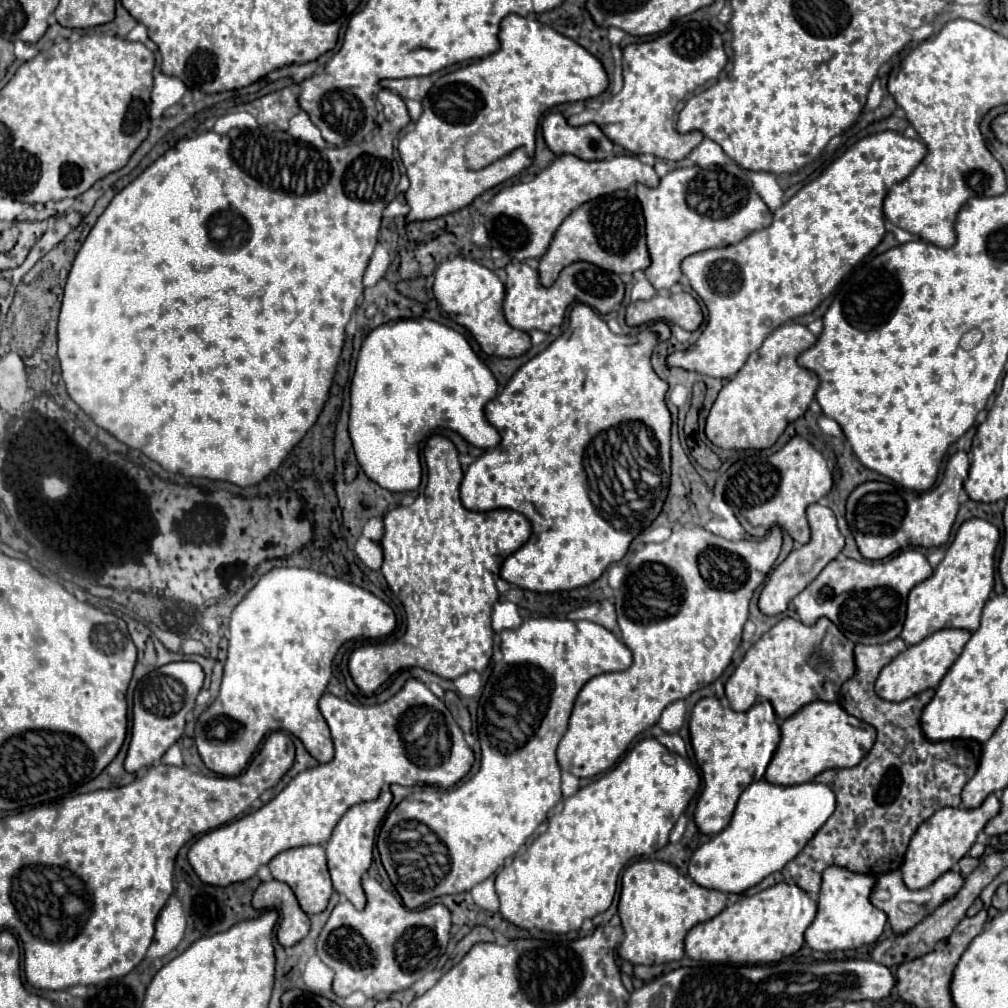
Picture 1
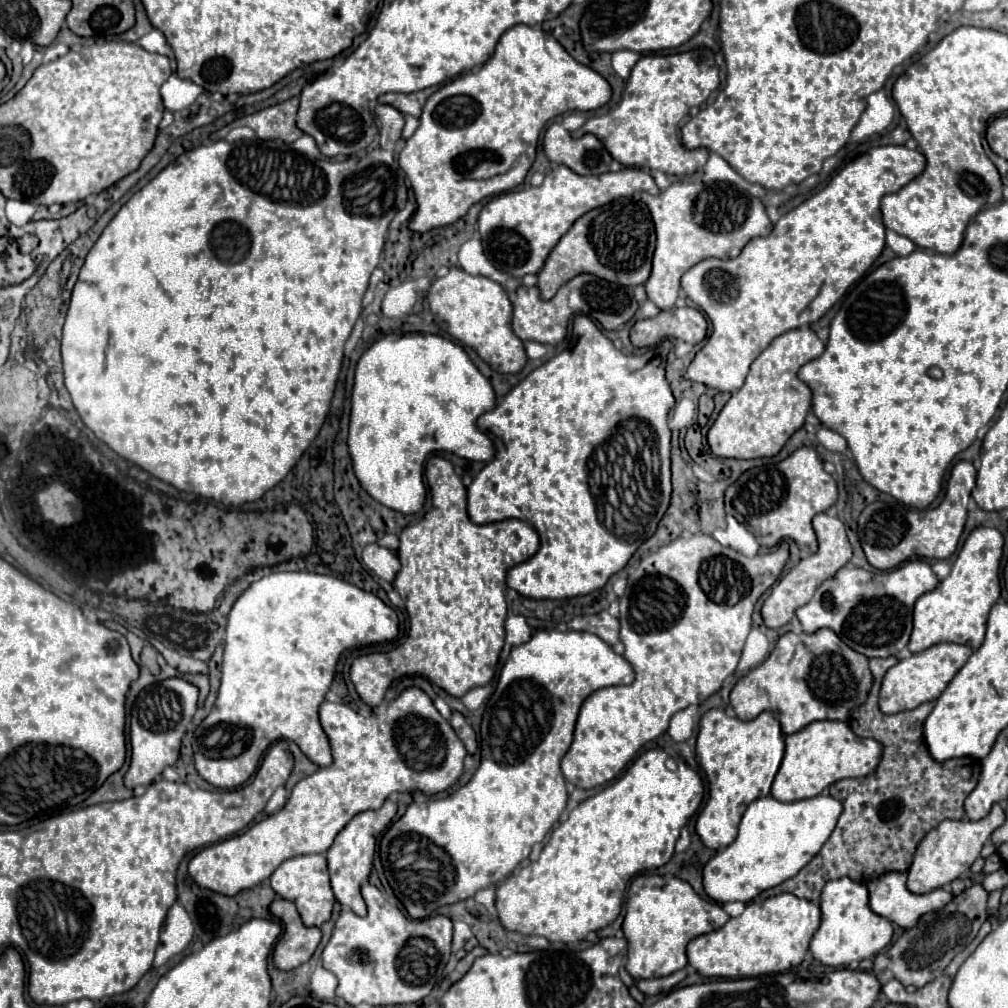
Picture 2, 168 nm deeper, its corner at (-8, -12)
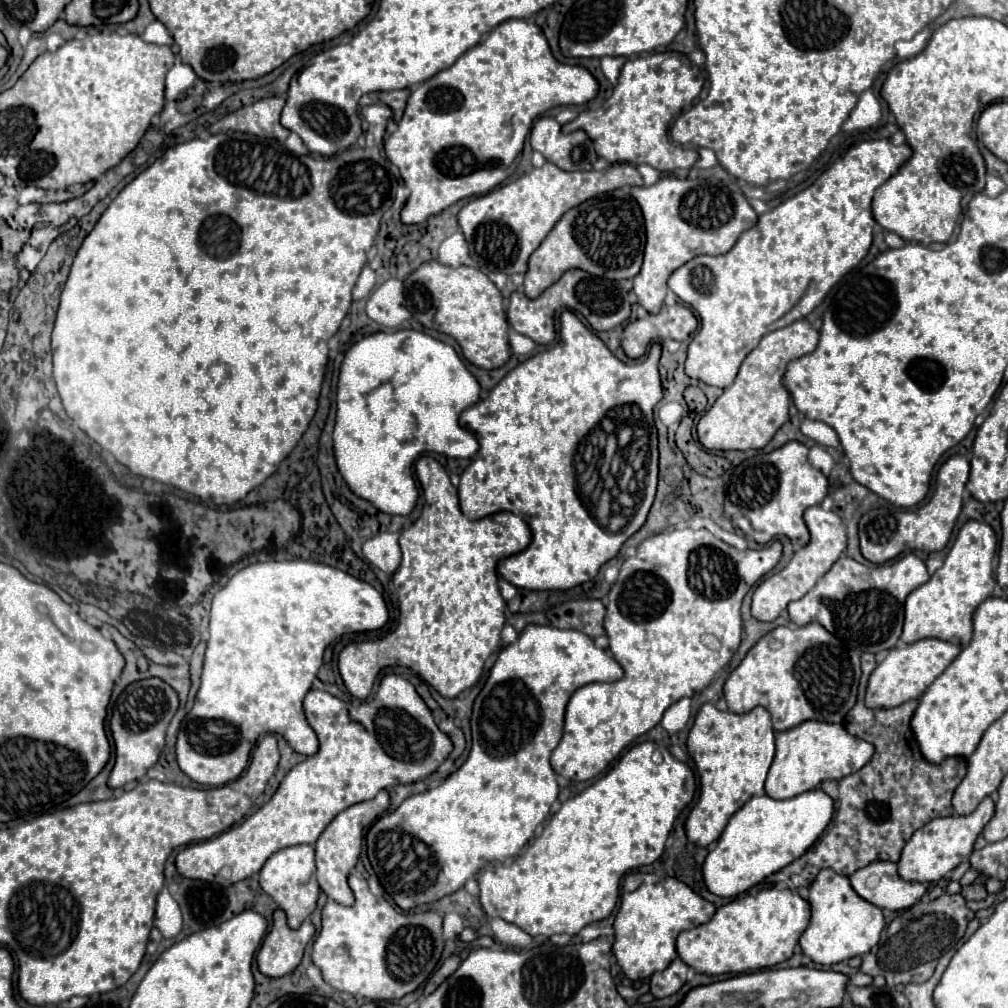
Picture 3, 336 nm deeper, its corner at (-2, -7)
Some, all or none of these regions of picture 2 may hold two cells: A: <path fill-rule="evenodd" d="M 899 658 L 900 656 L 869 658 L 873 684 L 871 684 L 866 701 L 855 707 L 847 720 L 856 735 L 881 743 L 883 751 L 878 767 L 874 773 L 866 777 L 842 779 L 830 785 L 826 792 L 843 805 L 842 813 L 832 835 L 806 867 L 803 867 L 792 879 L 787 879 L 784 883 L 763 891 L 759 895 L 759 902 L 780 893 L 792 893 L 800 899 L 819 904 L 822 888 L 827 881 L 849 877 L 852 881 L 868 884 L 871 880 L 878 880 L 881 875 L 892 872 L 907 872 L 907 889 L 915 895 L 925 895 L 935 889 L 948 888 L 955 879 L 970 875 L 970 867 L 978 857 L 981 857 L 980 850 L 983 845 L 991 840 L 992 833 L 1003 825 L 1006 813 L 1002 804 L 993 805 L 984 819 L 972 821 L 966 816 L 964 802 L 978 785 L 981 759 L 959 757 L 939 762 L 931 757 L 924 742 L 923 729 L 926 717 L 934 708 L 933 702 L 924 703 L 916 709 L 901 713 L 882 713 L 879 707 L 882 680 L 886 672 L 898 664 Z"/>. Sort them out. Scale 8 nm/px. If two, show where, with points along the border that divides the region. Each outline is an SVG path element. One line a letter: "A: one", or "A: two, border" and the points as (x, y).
A: two, border (966, 818), (945, 818), (937, 824), (917, 845), (907, 871)

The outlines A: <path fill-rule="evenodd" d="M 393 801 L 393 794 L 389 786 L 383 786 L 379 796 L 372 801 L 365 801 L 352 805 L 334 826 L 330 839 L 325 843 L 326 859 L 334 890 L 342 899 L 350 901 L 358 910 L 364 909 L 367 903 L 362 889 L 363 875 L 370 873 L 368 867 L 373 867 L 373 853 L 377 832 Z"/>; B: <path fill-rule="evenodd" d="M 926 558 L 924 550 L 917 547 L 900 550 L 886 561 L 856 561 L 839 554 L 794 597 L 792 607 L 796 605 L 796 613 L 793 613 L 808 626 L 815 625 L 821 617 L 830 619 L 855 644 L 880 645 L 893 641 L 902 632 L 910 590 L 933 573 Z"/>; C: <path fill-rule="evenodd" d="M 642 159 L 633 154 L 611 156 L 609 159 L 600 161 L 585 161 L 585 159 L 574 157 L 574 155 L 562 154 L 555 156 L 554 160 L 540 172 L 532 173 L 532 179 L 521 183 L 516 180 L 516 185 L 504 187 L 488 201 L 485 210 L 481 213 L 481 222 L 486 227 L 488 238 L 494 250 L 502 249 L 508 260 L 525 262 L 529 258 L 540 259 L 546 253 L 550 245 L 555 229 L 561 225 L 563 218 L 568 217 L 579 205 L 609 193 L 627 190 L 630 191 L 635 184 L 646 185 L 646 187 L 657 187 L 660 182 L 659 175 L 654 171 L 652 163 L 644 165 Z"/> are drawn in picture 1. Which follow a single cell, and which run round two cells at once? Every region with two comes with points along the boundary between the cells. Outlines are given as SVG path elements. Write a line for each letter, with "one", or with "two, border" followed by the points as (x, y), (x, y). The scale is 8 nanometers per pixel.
A: one
B: one
C: one

